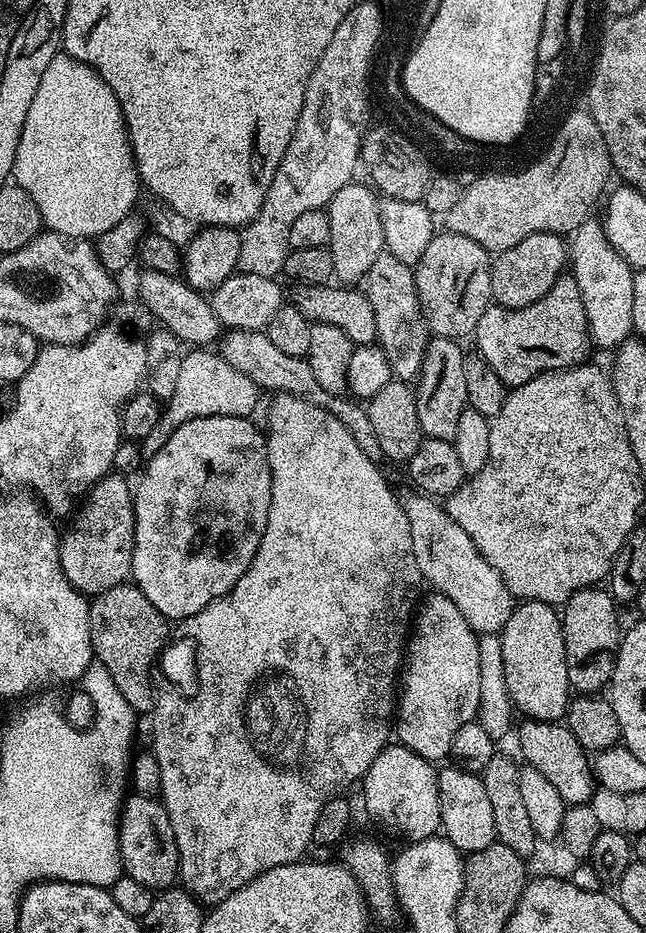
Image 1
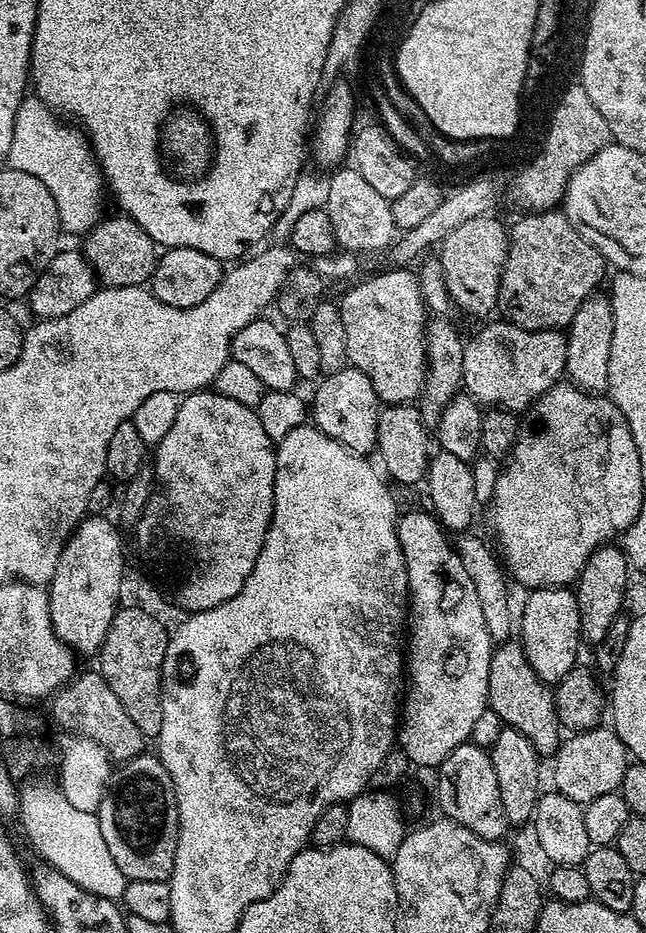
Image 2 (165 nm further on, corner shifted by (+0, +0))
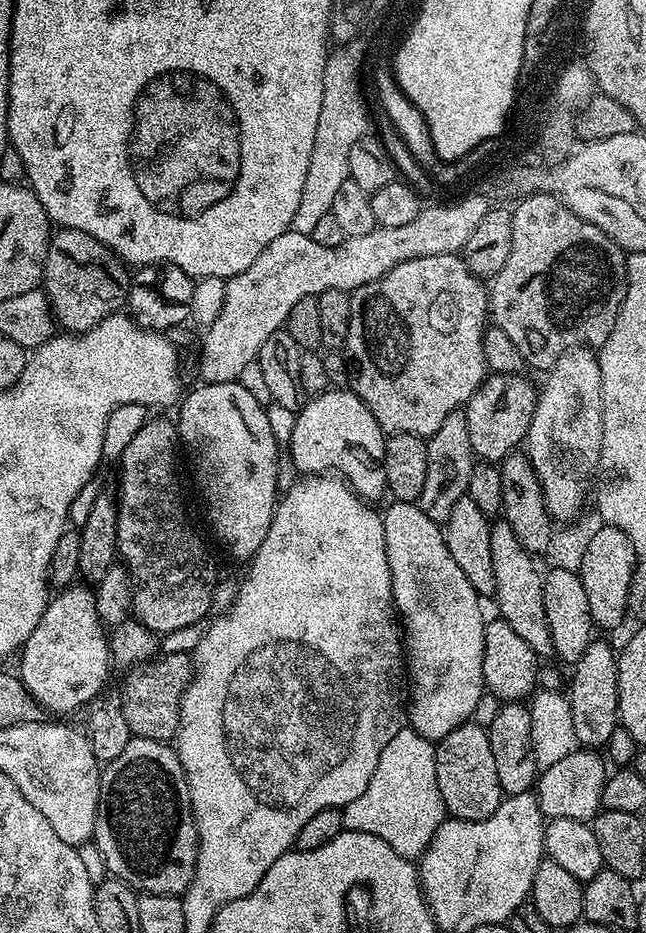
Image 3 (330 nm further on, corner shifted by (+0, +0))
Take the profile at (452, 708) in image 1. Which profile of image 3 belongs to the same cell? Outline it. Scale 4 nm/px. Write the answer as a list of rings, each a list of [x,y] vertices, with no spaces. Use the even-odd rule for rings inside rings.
[[[398,500],[389,503],[389,505],[388,509],[383,509],[382,515],[384,517],[384,537],[386,538],[386,558],[388,559],[390,578],[392,579],[392,599],[394,601],[395,611],[402,621],[402,643],[406,653],[406,680],[410,685],[410,699],[406,704],[406,720],[415,732],[422,734],[422,738],[438,742],[442,738],[446,738],[446,734],[450,734],[450,730],[469,723],[474,714],[474,706],[478,706],[478,698],[482,698],[486,695],[484,675],[482,674],[486,615],[484,616],[483,610],[480,609],[482,598],[474,590],[474,586],[470,586],[466,574],[462,574],[460,567],[454,563],[454,558],[450,558],[450,550],[444,541],[443,527],[435,524],[430,518],[426,518],[426,514],[420,509],[419,503],[407,504],[406,502]]]

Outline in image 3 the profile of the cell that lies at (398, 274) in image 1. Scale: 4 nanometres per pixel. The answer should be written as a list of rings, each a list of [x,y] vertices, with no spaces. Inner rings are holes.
[[[463,411],[450,413],[434,435],[427,437],[426,443],[426,486],[422,486],[418,503],[426,518],[443,525],[450,518],[450,510],[454,510],[454,502],[466,495],[474,463],[470,446],[470,426],[466,426]]]

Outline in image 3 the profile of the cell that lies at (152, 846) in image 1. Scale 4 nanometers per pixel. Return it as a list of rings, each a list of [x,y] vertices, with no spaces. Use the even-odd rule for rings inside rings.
[[[138,736],[130,740],[118,758],[103,765],[94,843],[102,854],[105,869],[115,879],[122,880],[136,889],[137,893],[149,892],[183,897],[194,878],[200,843],[186,774],[171,743],[147,740]]]

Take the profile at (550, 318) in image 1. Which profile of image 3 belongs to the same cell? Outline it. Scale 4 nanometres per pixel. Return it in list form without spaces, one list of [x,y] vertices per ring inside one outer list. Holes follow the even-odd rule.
[[[497,372],[489,375],[478,391],[468,399],[463,409],[466,418],[466,426],[470,426],[470,446],[472,455],[480,462],[499,462],[504,460],[510,453],[517,451],[527,441],[530,422],[534,418],[536,409],[537,385],[531,384],[524,374],[508,374]]]

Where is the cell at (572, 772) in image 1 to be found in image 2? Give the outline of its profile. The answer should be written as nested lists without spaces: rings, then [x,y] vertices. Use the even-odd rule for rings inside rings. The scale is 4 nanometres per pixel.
[[[509,638],[497,643],[490,658],[490,686],[488,687],[488,706],[498,714],[504,725],[520,734],[526,734],[530,746],[534,746],[537,757],[551,757],[560,746],[562,727],[555,714],[553,689],[534,674],[534,666],[526,662],[519,639]]]

